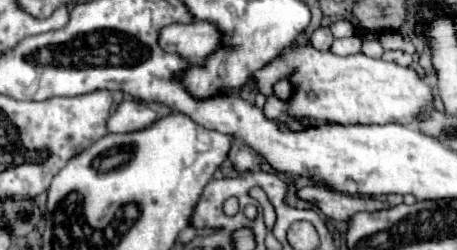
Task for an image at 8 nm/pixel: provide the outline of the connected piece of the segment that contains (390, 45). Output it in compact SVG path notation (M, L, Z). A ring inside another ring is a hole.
M388 30L380 36L380 44L384 50L402 50L402 40L404 36L398 32L398 30Z

